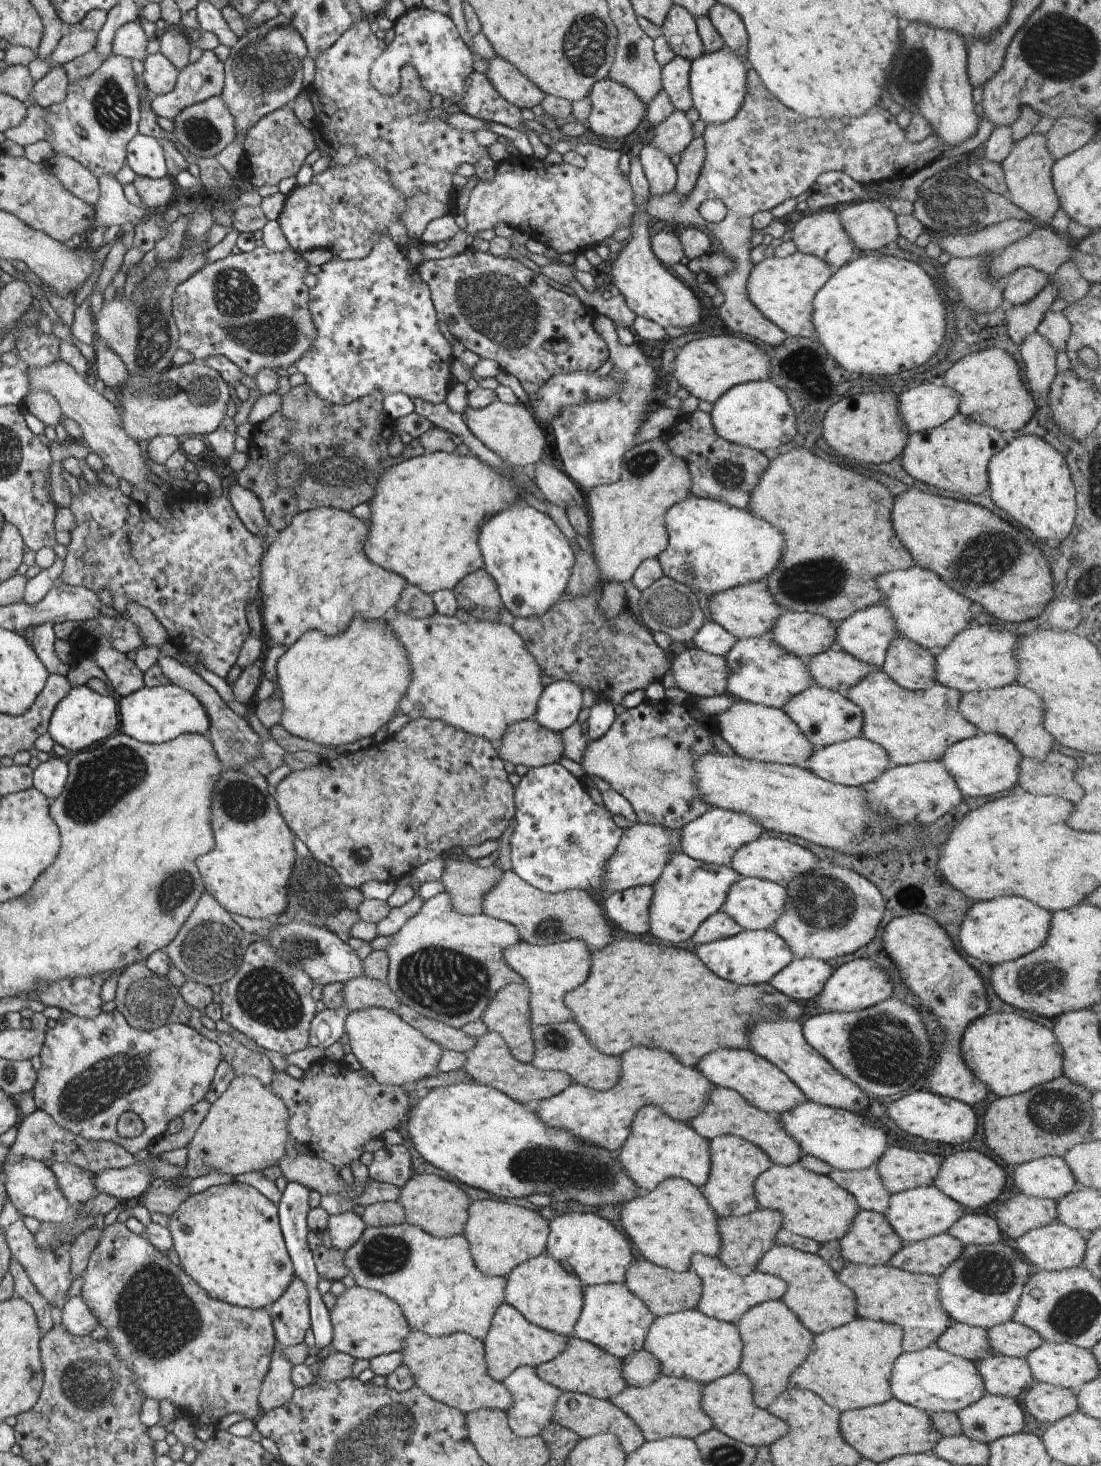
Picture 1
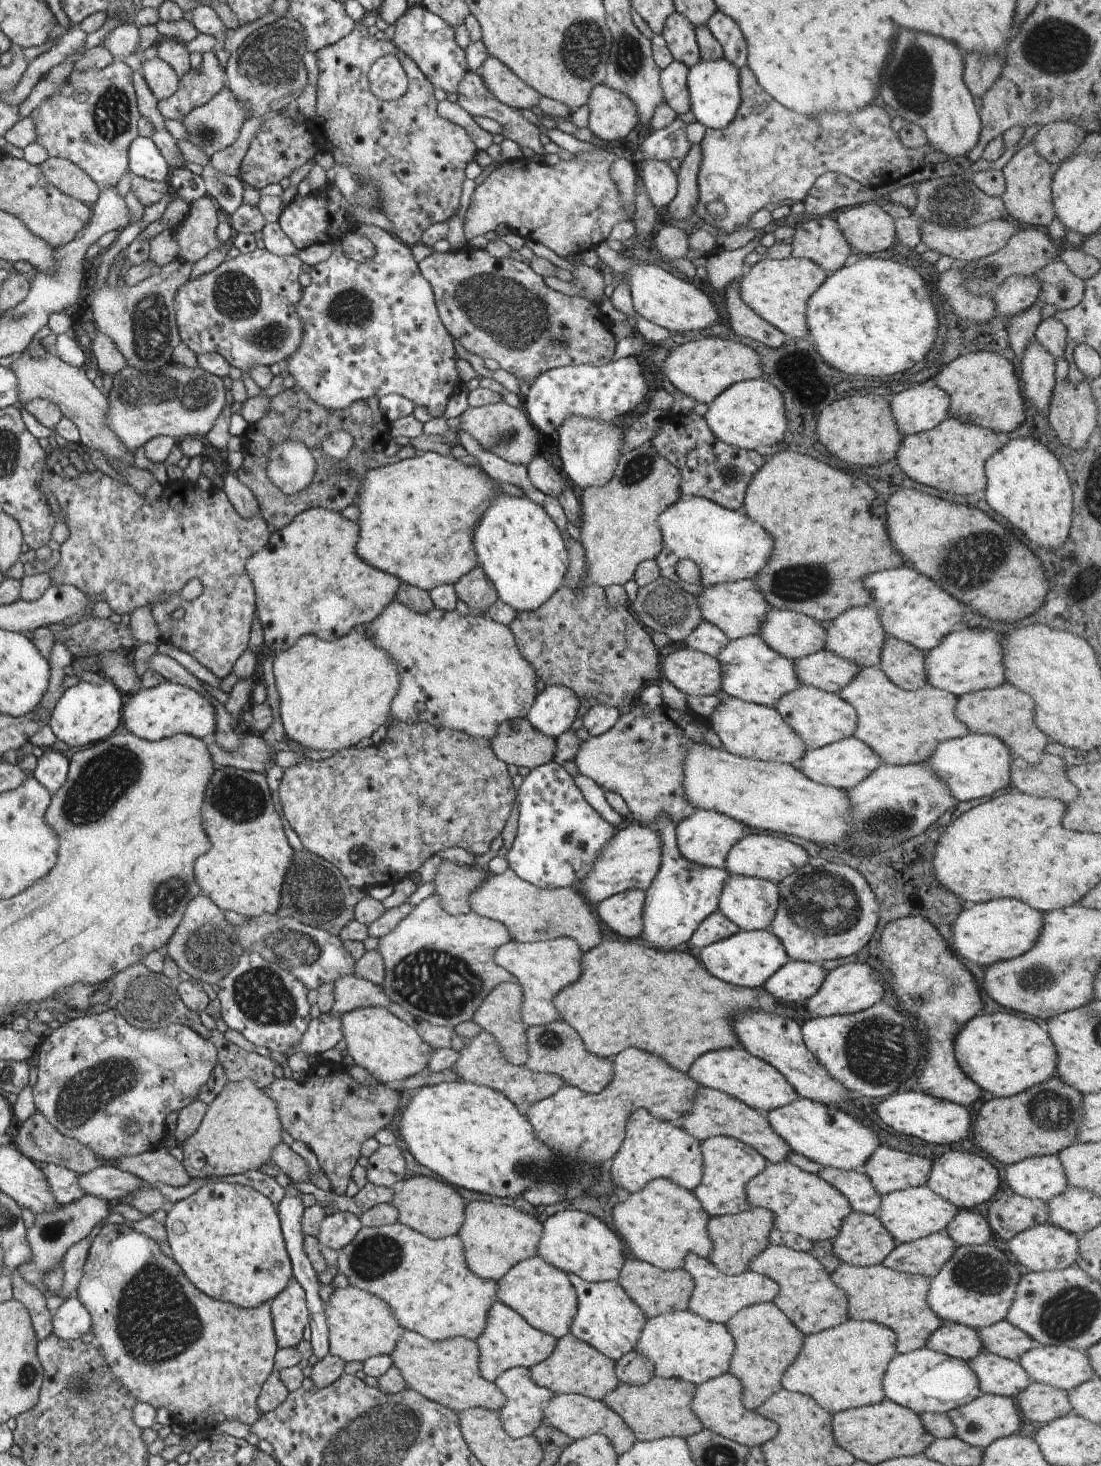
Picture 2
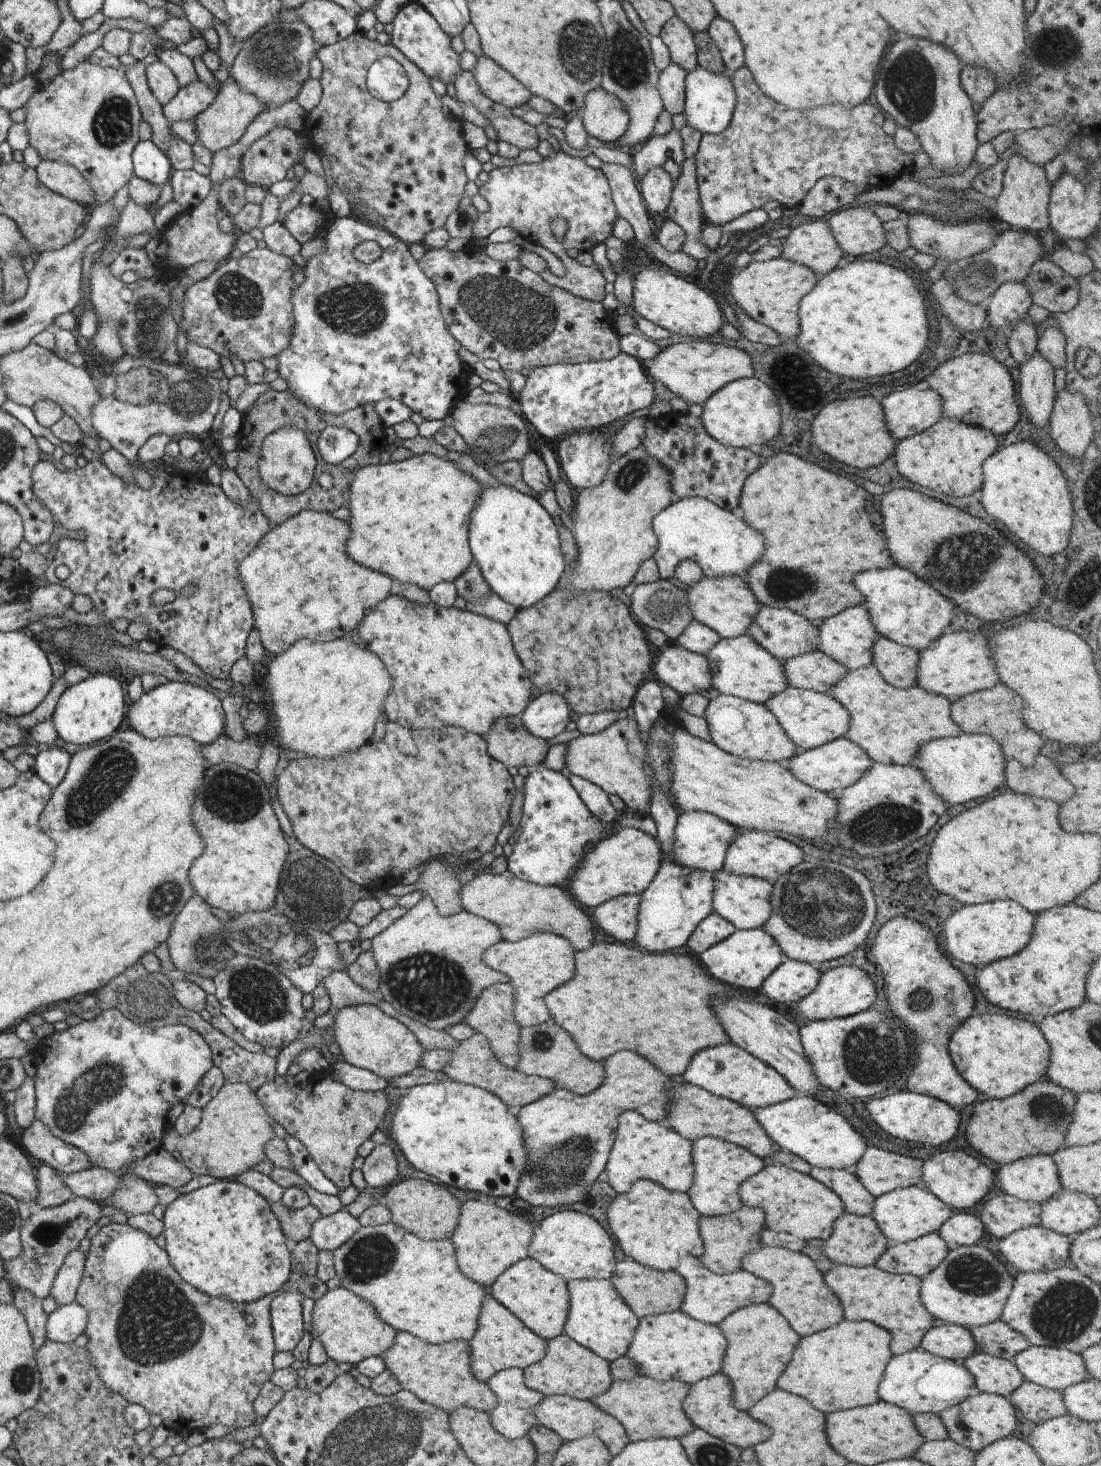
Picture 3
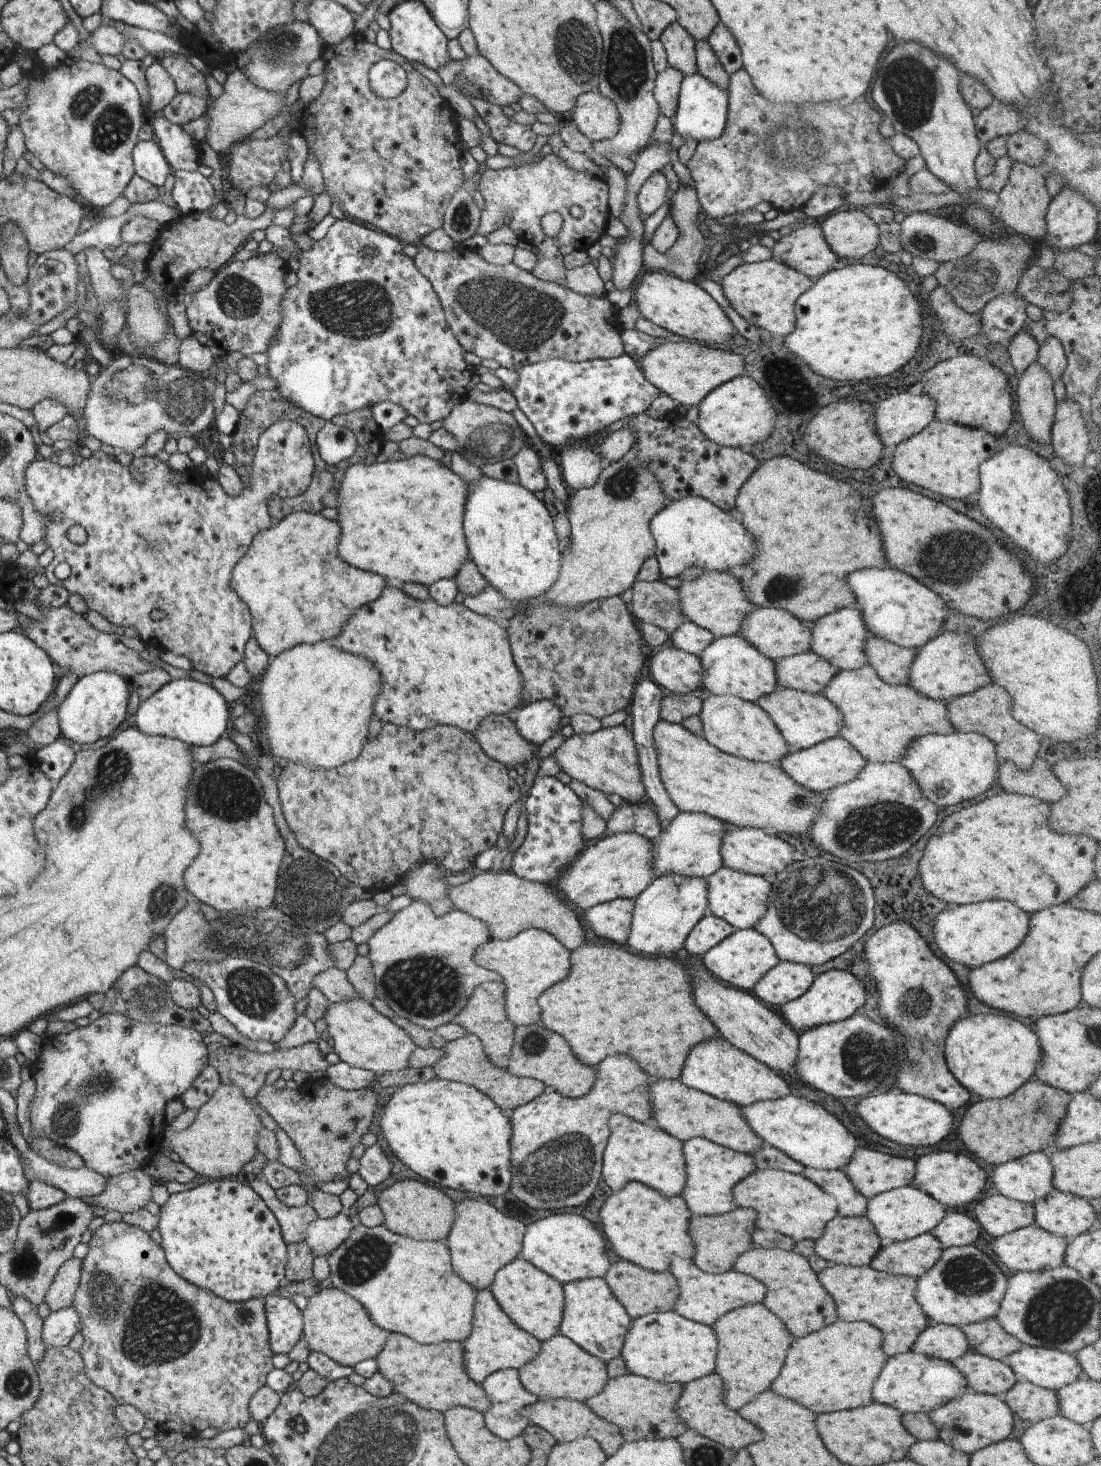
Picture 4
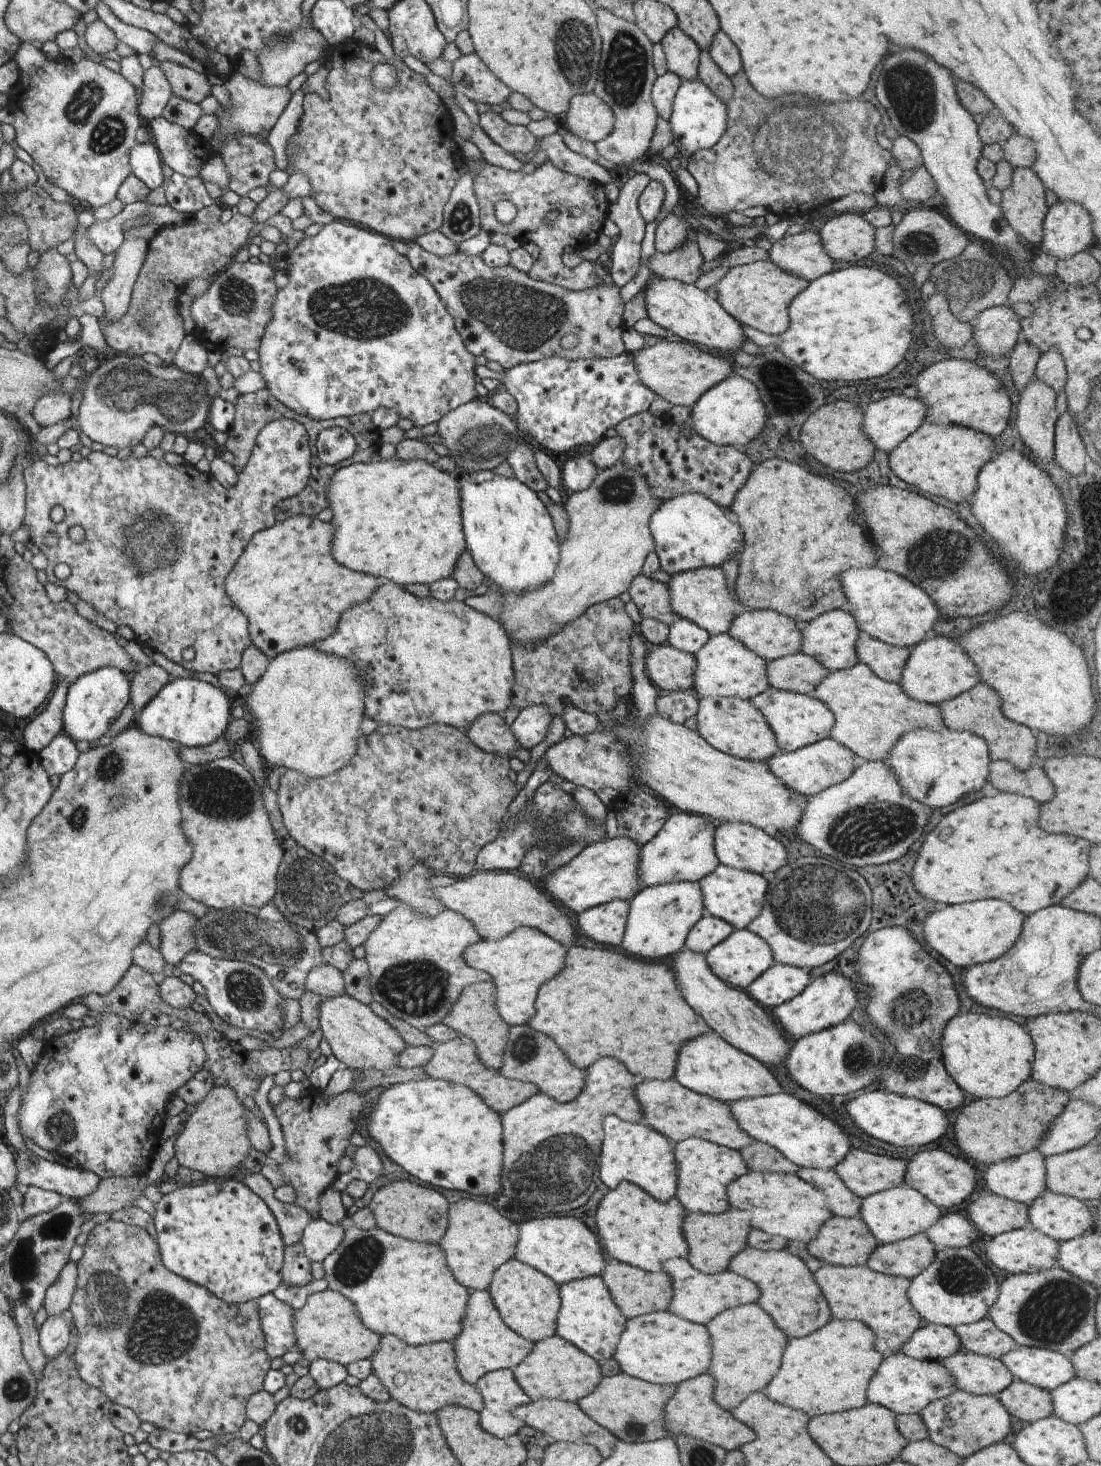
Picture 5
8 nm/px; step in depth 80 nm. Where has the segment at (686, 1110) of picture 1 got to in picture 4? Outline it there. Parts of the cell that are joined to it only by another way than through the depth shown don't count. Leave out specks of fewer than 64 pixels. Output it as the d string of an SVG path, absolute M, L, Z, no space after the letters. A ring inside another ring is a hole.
M608 1056L600 1062L596 1068L597 1079L588 1094L578 1098L565 1097L554 1090L546 1090L540 1096L530 1102L514 1109L509 1118L513 1130L511 1136L511 1192L524 1200L526 1204L532 1204L532 1208L542 1210L562 1210L562 1208L576 1208L584 1204L594 1188L600 1182L603 1158L607 1142L609 1141L609 1118L616 1113L622 1113L632 1117L641 1123L653 1122L653 1104L651 1103L650 1087L656 1079L640 1070L638 1062L624 1056Z

